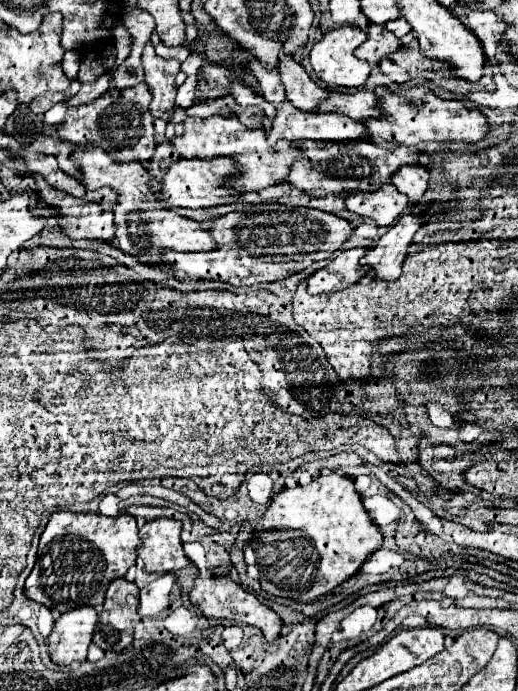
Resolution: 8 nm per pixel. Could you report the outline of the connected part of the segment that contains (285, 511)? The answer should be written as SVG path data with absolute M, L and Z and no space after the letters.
M335 472L321 474L309 486L283 488L271 498L269 508L245 542L245 564L247 576L257 580L261 588L273 596L293 598L299 602L315 602L321 596L333 592L335 586L351 578L359 566L383 544L379 528L367 516L361 496L355 492L353 482Z

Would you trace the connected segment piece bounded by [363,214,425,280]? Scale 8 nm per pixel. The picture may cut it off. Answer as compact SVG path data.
M403 214L389 228L389 232L379 238L377 246L363 256L363 262L367 262L375 270L375 276L391 280L401 274L407 248L413 242L413 236L421 226L423 216L425 214Z

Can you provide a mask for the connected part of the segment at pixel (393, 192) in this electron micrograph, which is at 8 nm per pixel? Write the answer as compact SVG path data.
M383 184L373 192L349 192L345 208L363 218L375 220L379 226L391 226L409 208L409 198L393 184Z

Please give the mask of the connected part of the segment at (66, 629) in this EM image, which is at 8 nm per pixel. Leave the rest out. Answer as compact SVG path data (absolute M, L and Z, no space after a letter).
M91 606L75 608L55 622L51 636L47 638L47 652L59 666L71 662L85 662L87 646L91 644L97 626L97 612Z

